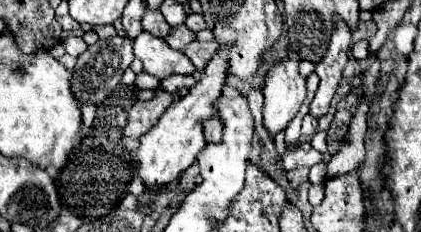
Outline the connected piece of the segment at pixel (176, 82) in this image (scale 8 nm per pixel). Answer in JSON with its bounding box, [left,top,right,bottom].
[161,75,197,93]

